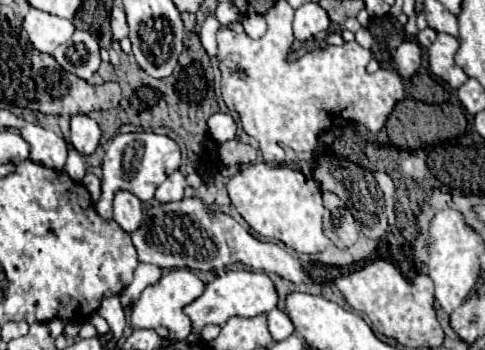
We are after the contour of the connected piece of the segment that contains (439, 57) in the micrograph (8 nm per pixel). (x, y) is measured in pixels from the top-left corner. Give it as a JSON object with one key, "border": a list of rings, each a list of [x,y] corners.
{"border":[[[438,34],[436,42],[428,50],[432,74],[446,80],[452,88],[460,88],[468,80],[464,70],[460,70],[460,66],[456,66],[456,60],[454,60],[458,48],[460,48],[460,42],[454,36]]]}

